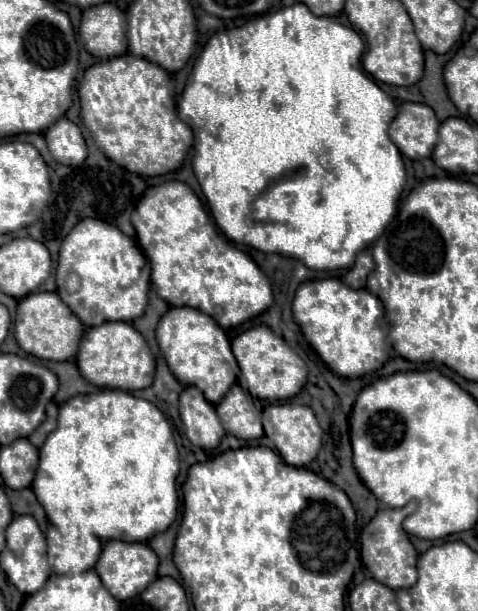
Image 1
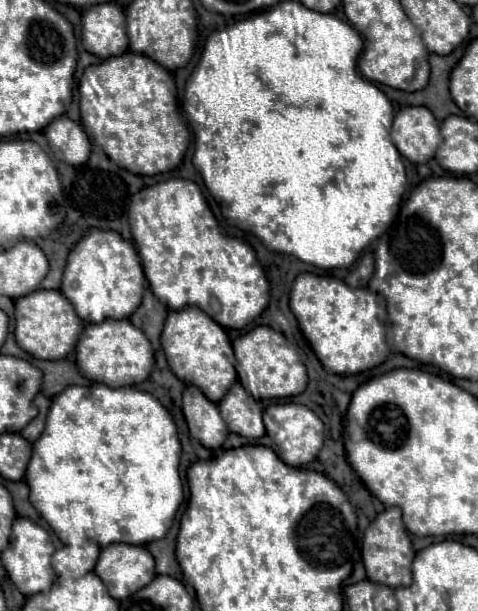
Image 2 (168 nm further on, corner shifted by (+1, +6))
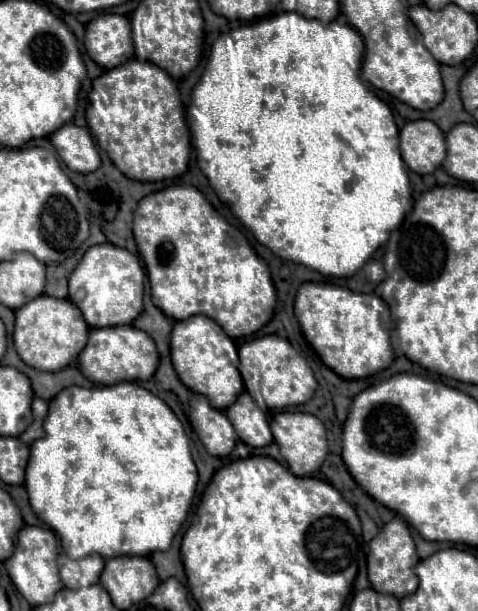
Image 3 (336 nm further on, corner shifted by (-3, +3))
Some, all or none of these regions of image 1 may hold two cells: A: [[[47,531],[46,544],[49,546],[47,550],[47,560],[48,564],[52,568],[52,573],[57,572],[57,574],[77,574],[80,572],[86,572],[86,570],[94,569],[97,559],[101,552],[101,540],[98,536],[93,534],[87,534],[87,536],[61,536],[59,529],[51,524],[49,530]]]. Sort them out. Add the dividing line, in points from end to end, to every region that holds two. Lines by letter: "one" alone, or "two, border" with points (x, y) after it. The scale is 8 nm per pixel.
A: one

